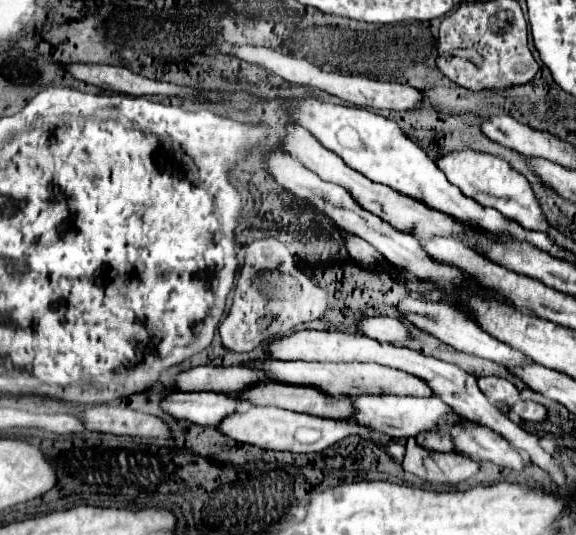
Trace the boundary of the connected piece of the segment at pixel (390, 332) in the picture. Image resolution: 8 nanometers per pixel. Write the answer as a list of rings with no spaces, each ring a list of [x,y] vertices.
[[[378,316],[378,318],[362,318],[356,322],[356,330],[364,336],[376,338],[380,342],[398,342],[408,338],[406,328],[398,318]]]

